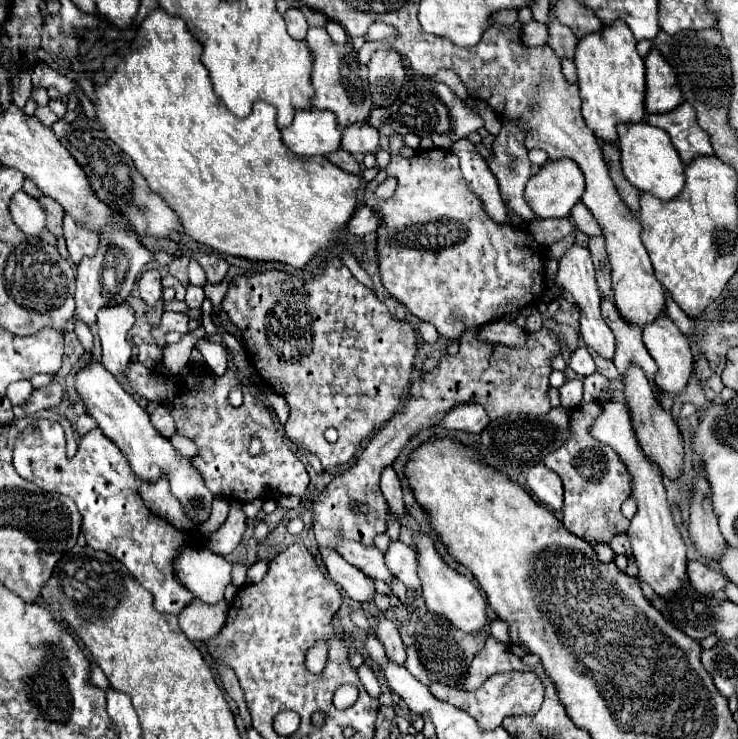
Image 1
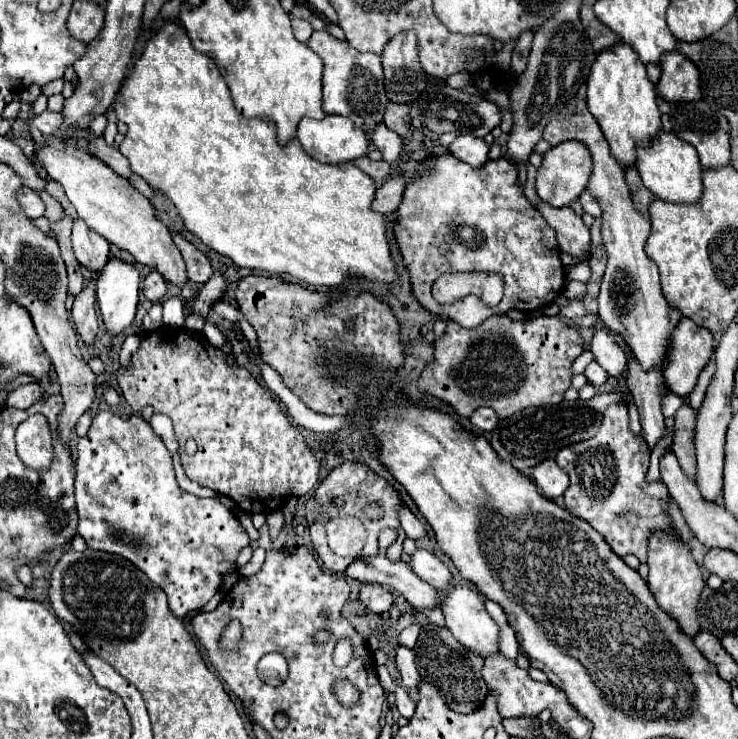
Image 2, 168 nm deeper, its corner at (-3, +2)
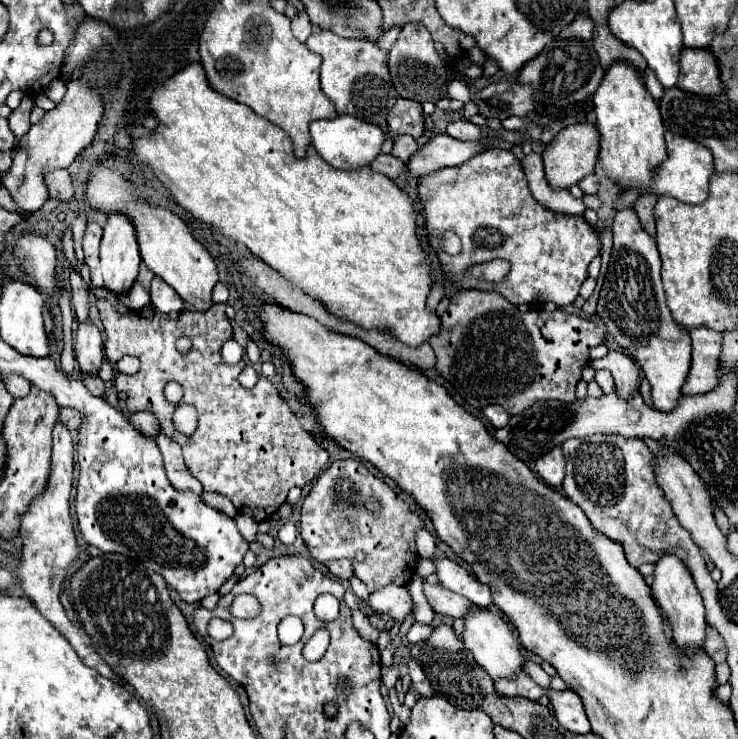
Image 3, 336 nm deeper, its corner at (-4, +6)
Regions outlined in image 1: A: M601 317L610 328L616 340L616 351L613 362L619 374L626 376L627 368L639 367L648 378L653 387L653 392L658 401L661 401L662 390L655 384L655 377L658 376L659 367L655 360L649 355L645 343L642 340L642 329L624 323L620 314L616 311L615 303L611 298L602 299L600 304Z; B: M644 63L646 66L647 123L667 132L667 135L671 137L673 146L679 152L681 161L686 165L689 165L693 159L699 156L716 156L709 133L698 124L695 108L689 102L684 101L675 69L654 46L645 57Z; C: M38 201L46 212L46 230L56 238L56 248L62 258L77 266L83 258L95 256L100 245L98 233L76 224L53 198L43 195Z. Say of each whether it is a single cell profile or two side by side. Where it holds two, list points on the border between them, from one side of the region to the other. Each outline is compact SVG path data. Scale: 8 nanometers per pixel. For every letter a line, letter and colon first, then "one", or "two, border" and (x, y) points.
A: one
B: two, border (684, 101), (673, 109), (664, 112), (648, 113)
C: two, border (65, 214), (62, 219), (62, 230), (69, 259)

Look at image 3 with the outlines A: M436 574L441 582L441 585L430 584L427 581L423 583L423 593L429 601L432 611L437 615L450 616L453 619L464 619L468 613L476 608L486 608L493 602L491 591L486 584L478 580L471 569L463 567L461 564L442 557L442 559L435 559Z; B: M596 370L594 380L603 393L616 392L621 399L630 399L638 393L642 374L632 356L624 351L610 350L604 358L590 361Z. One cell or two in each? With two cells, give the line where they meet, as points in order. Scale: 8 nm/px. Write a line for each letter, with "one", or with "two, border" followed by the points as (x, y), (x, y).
A: two, border (439, 585), (467, 597), (477, 607)
B: two, border (596, 370), (602, 368), (610, 373), (616, 391)

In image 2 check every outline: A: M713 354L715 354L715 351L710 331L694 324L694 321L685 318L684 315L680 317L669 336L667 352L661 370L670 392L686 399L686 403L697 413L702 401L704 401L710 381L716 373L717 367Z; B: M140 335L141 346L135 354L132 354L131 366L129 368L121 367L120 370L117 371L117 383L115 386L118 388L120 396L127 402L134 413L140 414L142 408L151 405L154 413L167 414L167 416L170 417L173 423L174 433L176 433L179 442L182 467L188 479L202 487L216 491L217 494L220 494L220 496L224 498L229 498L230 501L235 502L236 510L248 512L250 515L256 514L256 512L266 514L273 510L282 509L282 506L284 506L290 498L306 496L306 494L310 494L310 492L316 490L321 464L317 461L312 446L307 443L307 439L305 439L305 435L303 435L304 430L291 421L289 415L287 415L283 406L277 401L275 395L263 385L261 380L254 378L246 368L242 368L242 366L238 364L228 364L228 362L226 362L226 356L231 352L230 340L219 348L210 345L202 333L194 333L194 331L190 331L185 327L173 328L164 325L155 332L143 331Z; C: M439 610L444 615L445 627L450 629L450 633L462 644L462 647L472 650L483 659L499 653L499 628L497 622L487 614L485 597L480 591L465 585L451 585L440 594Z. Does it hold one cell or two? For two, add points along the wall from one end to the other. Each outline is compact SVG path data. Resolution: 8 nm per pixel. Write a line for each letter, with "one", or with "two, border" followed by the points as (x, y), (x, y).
A: two, border (712, 356), (698, 374), (695, 385), (685, 398)
B: one
C: one

